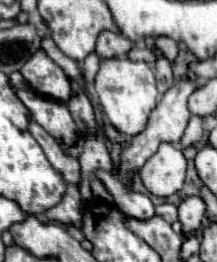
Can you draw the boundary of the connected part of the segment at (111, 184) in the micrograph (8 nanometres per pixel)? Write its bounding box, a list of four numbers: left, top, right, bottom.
[97,169,155,221]

